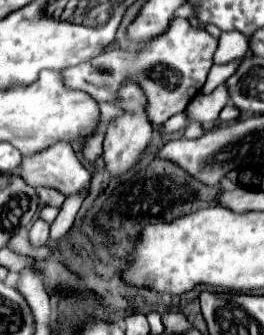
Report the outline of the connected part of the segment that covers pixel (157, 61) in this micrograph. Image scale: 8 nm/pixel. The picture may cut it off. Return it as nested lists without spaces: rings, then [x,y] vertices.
[[[174,18],[168,32],[162,34],[160,38],[152,40],[150,44],[146,44],[140,52],[128,54],[128,52],[122,52],[122,50],[110,50],[110,52],[104,52],[104,54],[88,60],[80,66],[72,66],[70,70],[64,70],[62,76],[64,76],[64,82],[66,82],[68,88],[82,90],[98,102],[112,102],[120,84],[130,78],[130,80],[134,80],[142,86],[142,90],[148,98],[148,118],[150,118],[150,122],[152,124],[164,124],[170,116],[182,112],[190,104],[190,100],[202,90],[202,86],[206,82],[206,76],[210,72],[210,66],[212,66],[212,56],[214,56],[216,48],[218,48],[218,40],[214,36],[210,36],[204,28],[190,24],[186,18]]]

